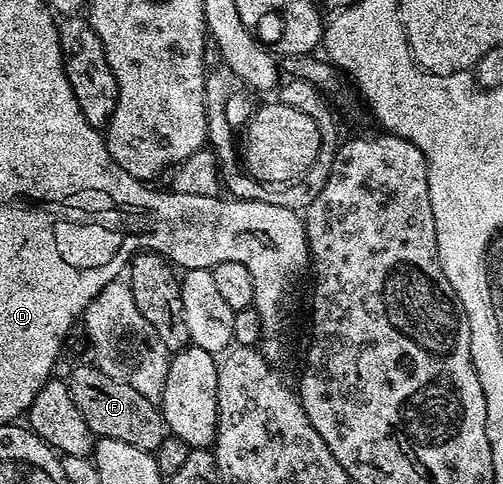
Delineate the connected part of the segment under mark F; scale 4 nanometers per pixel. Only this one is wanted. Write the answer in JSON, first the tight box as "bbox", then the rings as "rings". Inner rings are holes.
{"bbox":[65,364,165,452],"rings":[[[94,364],[73,367],[65,381],[69,396],[73,396],[73,404],[77,404],[81,416],[85,416],[85,424],[89,424],[92,434],[99,438],[122,440],[124,444],[133,444],[133,448],[152,452],[161,444],[165,427],[160,407],[129,384],[113,380]]]}

